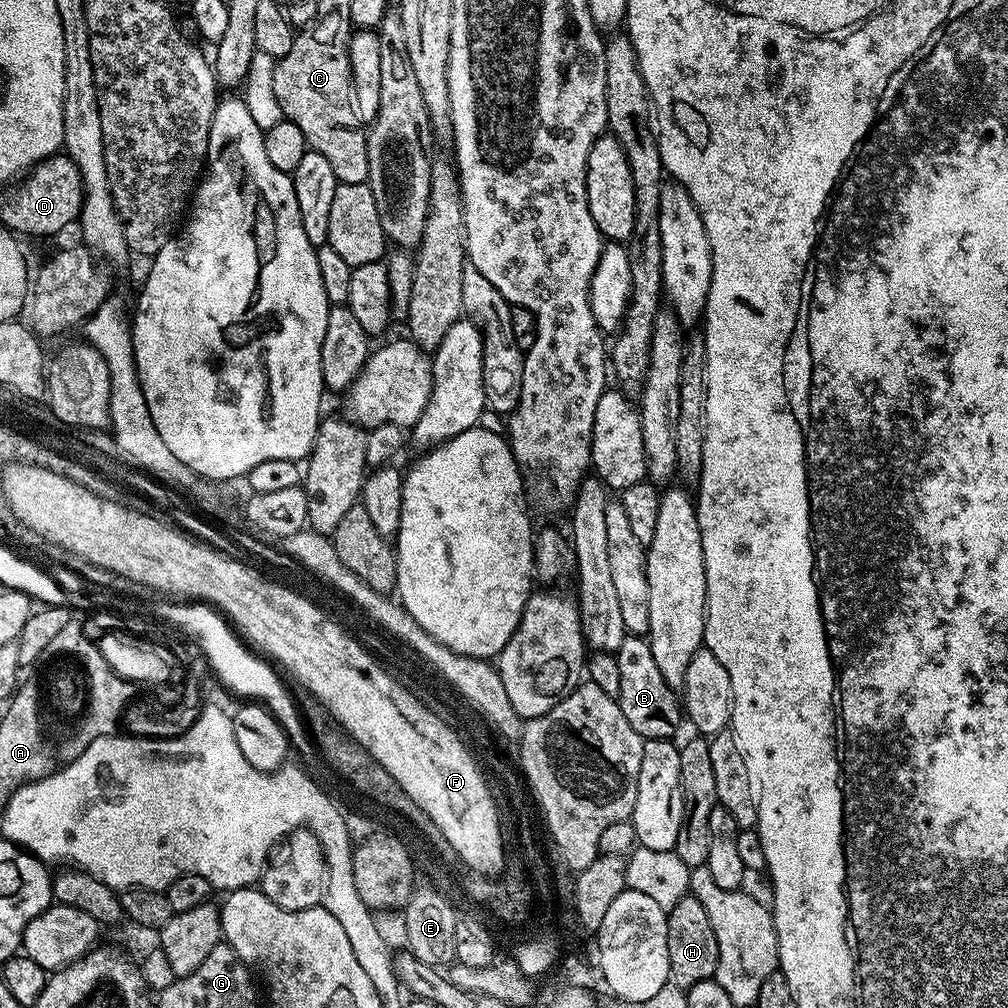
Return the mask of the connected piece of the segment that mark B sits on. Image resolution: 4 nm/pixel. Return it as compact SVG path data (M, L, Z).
M625 635L622 646L614 653L621 678L620 709L626 714L626 722L645 740L672 740L682 724L682 704L677 693L662 678L662 670L650 654L650 646L644 636Z

